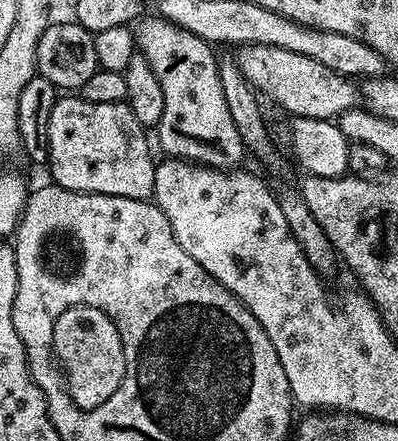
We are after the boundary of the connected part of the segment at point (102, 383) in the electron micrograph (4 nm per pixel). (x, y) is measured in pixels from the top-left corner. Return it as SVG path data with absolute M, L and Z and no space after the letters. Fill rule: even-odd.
M67 308L54 323L52 350L61 363L72 402L84 410L92 410L114 395L125 374L125 352L121 336L113 320L100 308Z

